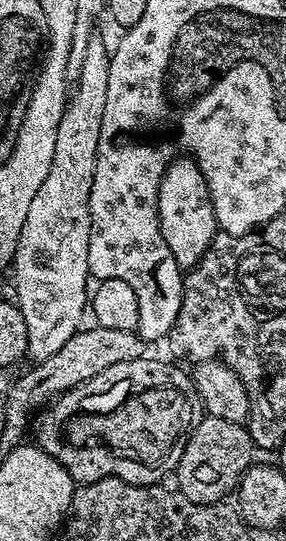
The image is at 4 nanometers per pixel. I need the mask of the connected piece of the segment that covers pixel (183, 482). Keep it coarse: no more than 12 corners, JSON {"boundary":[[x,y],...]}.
{"boundary":[[208,415],[174,472],[180,494],[219,503],[253,466],[247,426]]}

